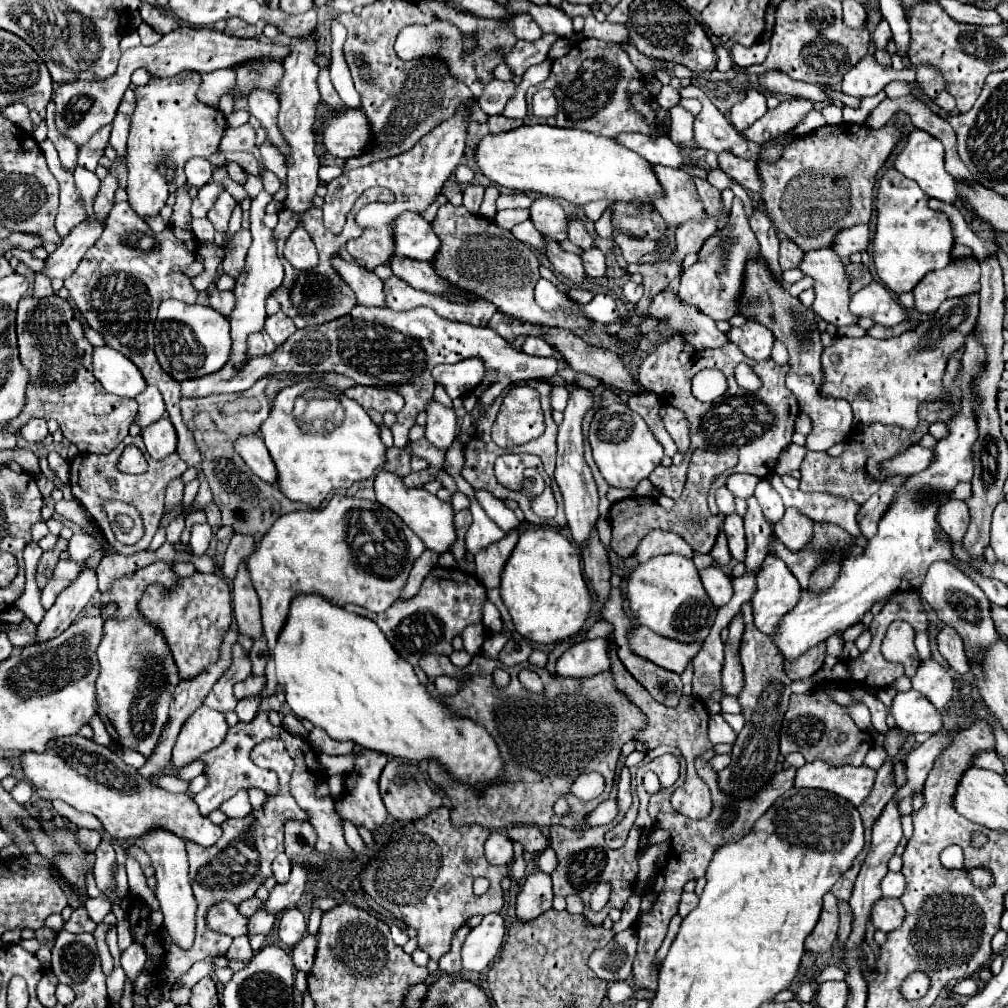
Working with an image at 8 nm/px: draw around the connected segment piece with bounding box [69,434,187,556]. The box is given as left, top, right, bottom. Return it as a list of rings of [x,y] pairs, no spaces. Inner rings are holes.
[[[141,434],[139,436],[127,436],[113,452],[109,454],[77,454],[71,462],[71,474],[69,474],[69,484],[71,484],[71,492],[73,496],[85,506],[85,510],[93,516],[93,520],[97,522],[97,528],[101,530],[101,534],[105,536],[105,540],[111,544],[111,548],[115,550],[115,554],[123,554],[123,556],[129,556],[129,554],[135,554],[135,552],[141,552],[141,550],[147,550],[149,548],[149,542],[151,538],[155,536],[157,532],[157,526],[159,526],[159,520],[161,520],[161,514],[163,514],[163,504],[165,504],[165,492],[167,492],[167,484],[175,478],[179,478],[187,466],[185,462],[177,456],[177,454],[171,454],[167,456],[165,460],[153,460],[153,458],[147,458],[147,472],[143,474],[125,474],[117,468],[117,462],[121,458],[121,452],[125,446],[137,446],[143,454],[147,452],[145,446],[143,446],[143,438]],[[103,500],[121,500],[121,502],[127,502],[131,506],[135,506],[141,516],[143,516],[143,524],[145,524],[145,536],[133,544],[133,546],[123,546],[119,542],[115,542],[113,538],[113,532],[109,528],[109,520],[101,508],[101,502]]]

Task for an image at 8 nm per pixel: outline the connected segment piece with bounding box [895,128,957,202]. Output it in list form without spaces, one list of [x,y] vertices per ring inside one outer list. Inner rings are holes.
[[[913,128],[913,130],[909,132],[907,140],[905,140],[903,150],[901,150],[901,152],[897,154],[897,158],[895,158],[895,168],[897,168],[903,176],[915,180],[927,196],[939,198],[939,200],[943,200],[943,202],[955,202],[955,200],[957,200],[955,180],[953,180],[953,176],[951,176],[951,174],[945,170],[945,166],[943,166],[943,146],[941,146],[941,142],[939,142],[937,138],[933,138],[931,134],[925,134],[923,130]]]

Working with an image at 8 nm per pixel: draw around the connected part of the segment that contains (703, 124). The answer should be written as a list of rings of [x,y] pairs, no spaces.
[[[687,86],[681,94],[699,98],[703,102],[703,110],[695,116],[693,122],[693,140],[697,148],[709,152],[729,150],[735,156],[745,156],[747,138],[733,128],[733,124],[713,106],[713,102],[703,94],[703,90],[699,90],[697,86]]]

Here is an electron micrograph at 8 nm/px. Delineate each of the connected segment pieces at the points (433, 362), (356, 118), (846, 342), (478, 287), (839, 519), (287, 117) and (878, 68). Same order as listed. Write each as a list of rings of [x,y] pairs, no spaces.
[[[357,304],[353,308],[353,314],[345,314],[345,318],[335,318],[333,322],[325,322],[319,326],[301,328],[293,336],[289,336],[289,342],[277,346],[275,352],[263,354],[261,358],[249,358],[241,374],[237,374],[237,370],[233,370],[233,366],[229,366],[227,362],[221,370],[213,374],[181,382],[181,394],[185,398],[197,398],[209,394],[243,392],[265,374],[269,376],[277,372],[335,372],[349,376],[351,380],[365,386],[391,388],[405,398],[405,406],[397,414],[397,422],[391,426],[395,446],[405,448],[409,442],[409,430],[415,426],[415,416],[419,412],[425,412],[425,406],[429,406],[429,402],[433,400],[433,366],[455,364],[471,356],[483,358],[485,370],[493,368],[499,372],[493,384],[479,398],[479,406],[483,408],[491,406],[493,400],[517,380],[551,380],[557,372],[555,358],[537,358],[517,352],[505,338],[501,338],[495,330],[487,326],[479,328],[467,322],[453,322],[437,316],[425,306],[395,312],[391,308],[373,308]]]
[[[319,102],[315,130],[321,130],[321,144],[325,150],[341,160],[359,156],[371,138],[365,114],[357,108],[347,108],[341,110],[341,114],[329,114],[329,118],[321,118],[323,112],[325,102]]]
[[[969,294],[945,300],[929,320],[897,338],[877,340],[871,336],[837,336],[821,354],[823,382],[819,392],[827,398],[847,400],[853,408],[853,424],[857,428],[881,422],[913,430],[913,426],[917,426],[917,404],[925,400],[939,400],[941,376],[945,372],[947,358],[963,346],[963,340],[969,330],[973,330],[977,316],[979,298],[977,294]]]
[[[443,204],[437,210],[437,218],[431,224],[437,238],[441,238],[441,250],[433,258],[433,268],[441,278],[457,284],[463,290],[477,292],[477,296],[493,302],[499,312],[515,316],[523,322],[537,326],[557,326],[557,328],[587,328],[589,318],[583,314],[561,314],[545,312],[533,300],[533,288],[539,280],[539,260],[535,250],[519,242],[509,230],[499,228],[493,220],[485,216],[471,214],[465,206]]]
[[[771,474],[771,486],[783,498],[787,508],[801,510],[813,522],[837,524],[851,536],[861,536],[855,522],[857,502],[849,502],[849,498],[833,498],[833,494],[805,494],[801,490],[793,492],[781,482],[779,474]]]
[[[291,38],[291,54],[285,58],[285,76],[277,86],[277,94],[279,94],[279,102],[281,102],[281,112],[279,112],[279,130],[285,136],[287,144],[291,146],[289,150],[289,162],[287,162],[287,198],[283,202],[283,206],[287,210],[291,210],[297,216],[303,216],[311,206],[313,206],[313,198],[315,198],[315,190],[319,186],[319,178],[317,178],[317,170],[319,170],[319,158],[315,156],[315,138],[313,138],[313,118],[315,118],[315,104],[319,102],[319,90],[317,90],[317,74],[319,74],[319,66],[317,62],[313,62],[313,58],[317,56],[317,42],[313,42],[313,38]]]
[[[867,54],[865,58],[861,58],[861,62],[857,62],[845,76],[841,82],[841,92],[855,96],[855,98],[863,98],[863,96],[873,96],[879,90],[883,90],[889,82],[893,80],[901,80],[899,74],[901,70],[883,66],[875,60],[873,54]]]

